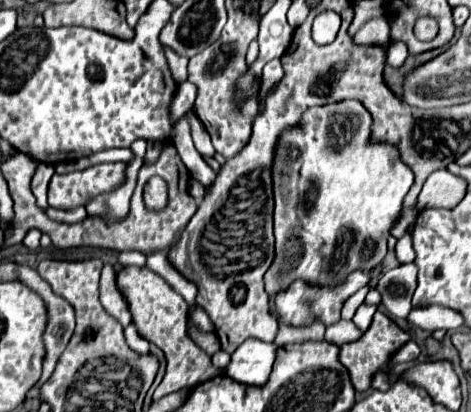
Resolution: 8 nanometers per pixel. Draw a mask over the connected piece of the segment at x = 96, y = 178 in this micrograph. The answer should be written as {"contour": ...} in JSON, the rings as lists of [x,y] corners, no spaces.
{"contour":[[[125,162],[95,164],[71,174],[53,174],[49,182],[49,206],[53,208],[77,208],[85,206],[93,196],[111,192],[125,178]]]}

